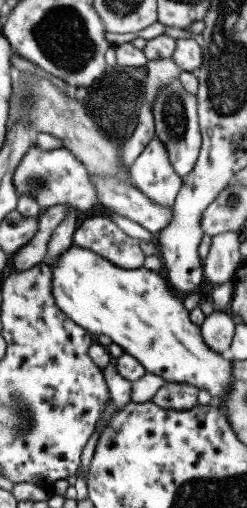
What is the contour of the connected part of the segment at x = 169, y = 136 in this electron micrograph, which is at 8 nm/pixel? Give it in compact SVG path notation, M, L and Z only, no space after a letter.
M178 78L172 79L157 92L151 113L155 138L164 145L174 172L180 177L185 177L194 166L201 145L195 95L186 92Z

